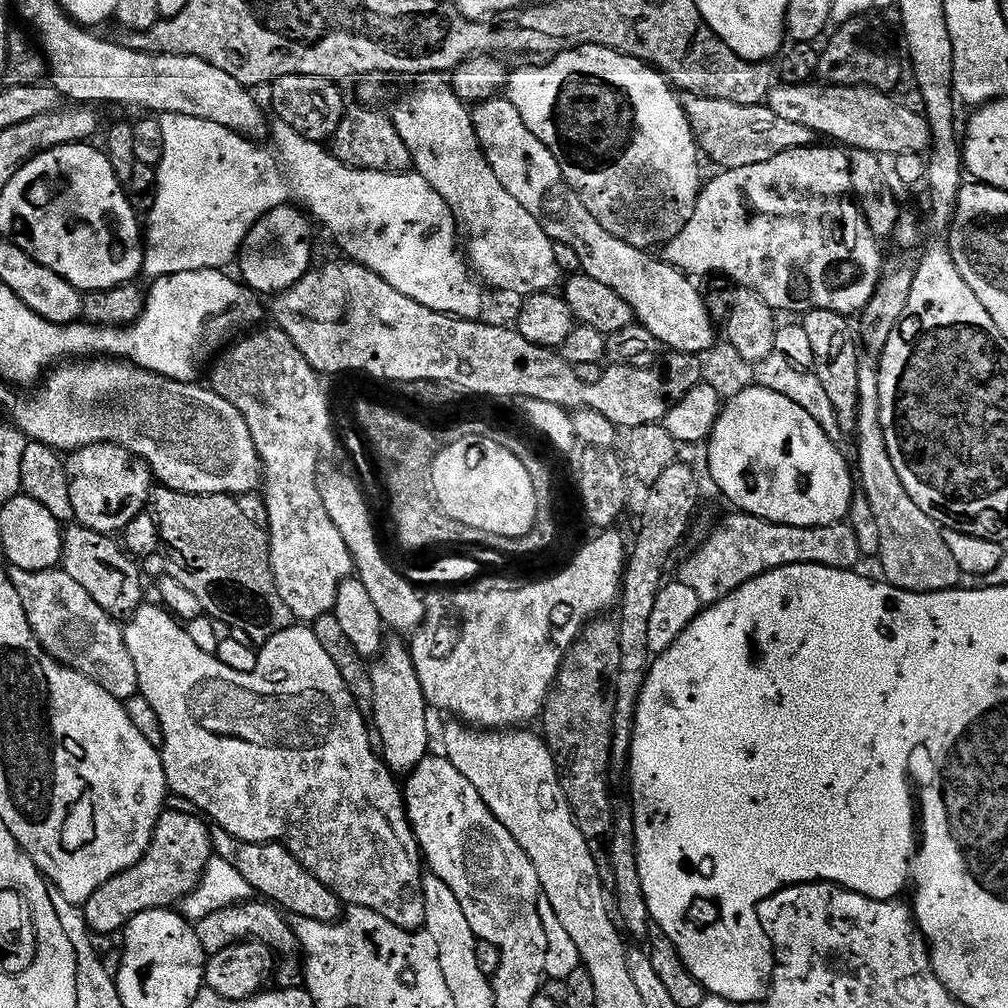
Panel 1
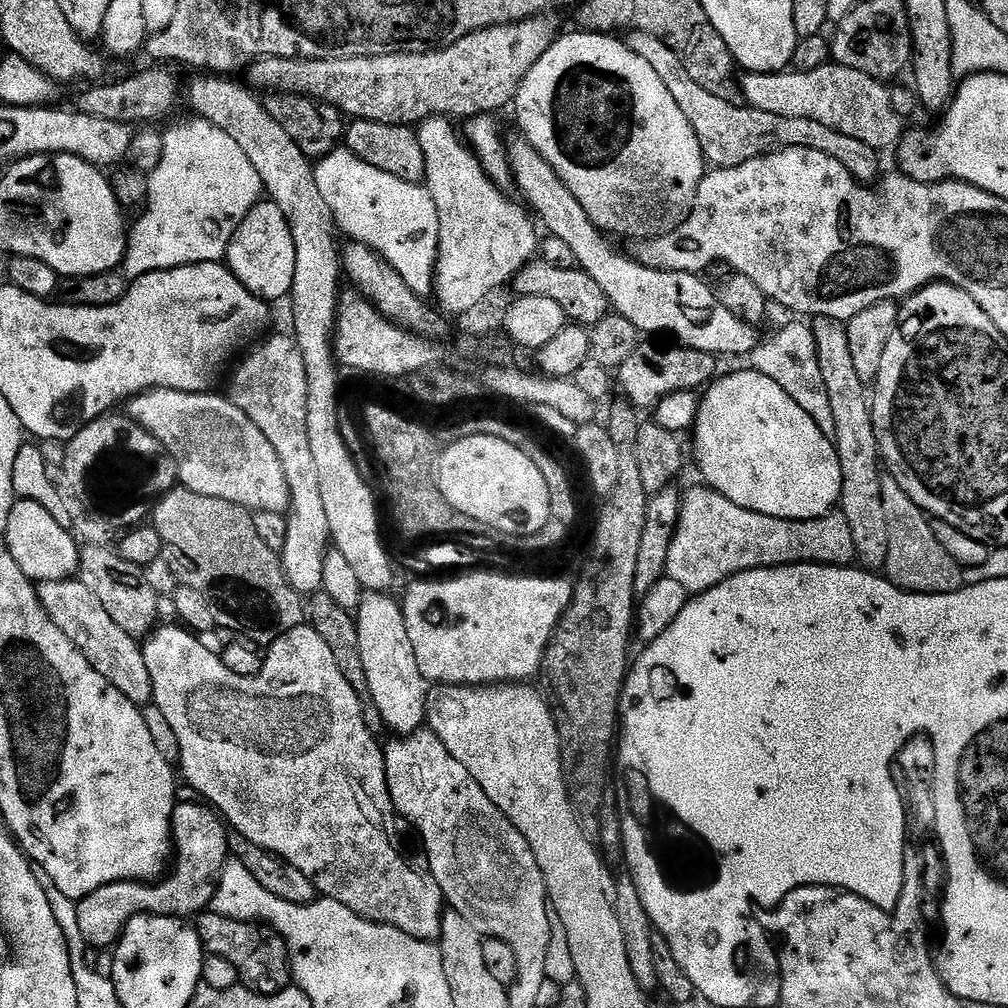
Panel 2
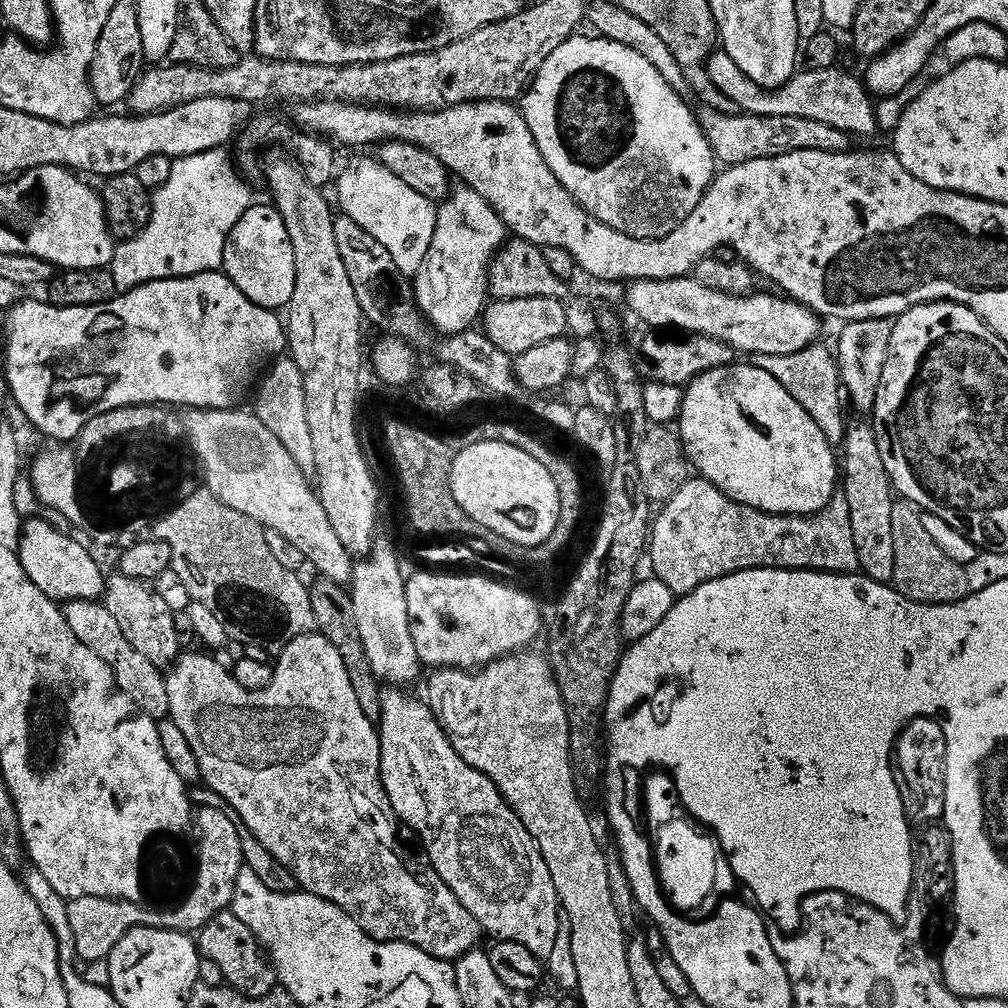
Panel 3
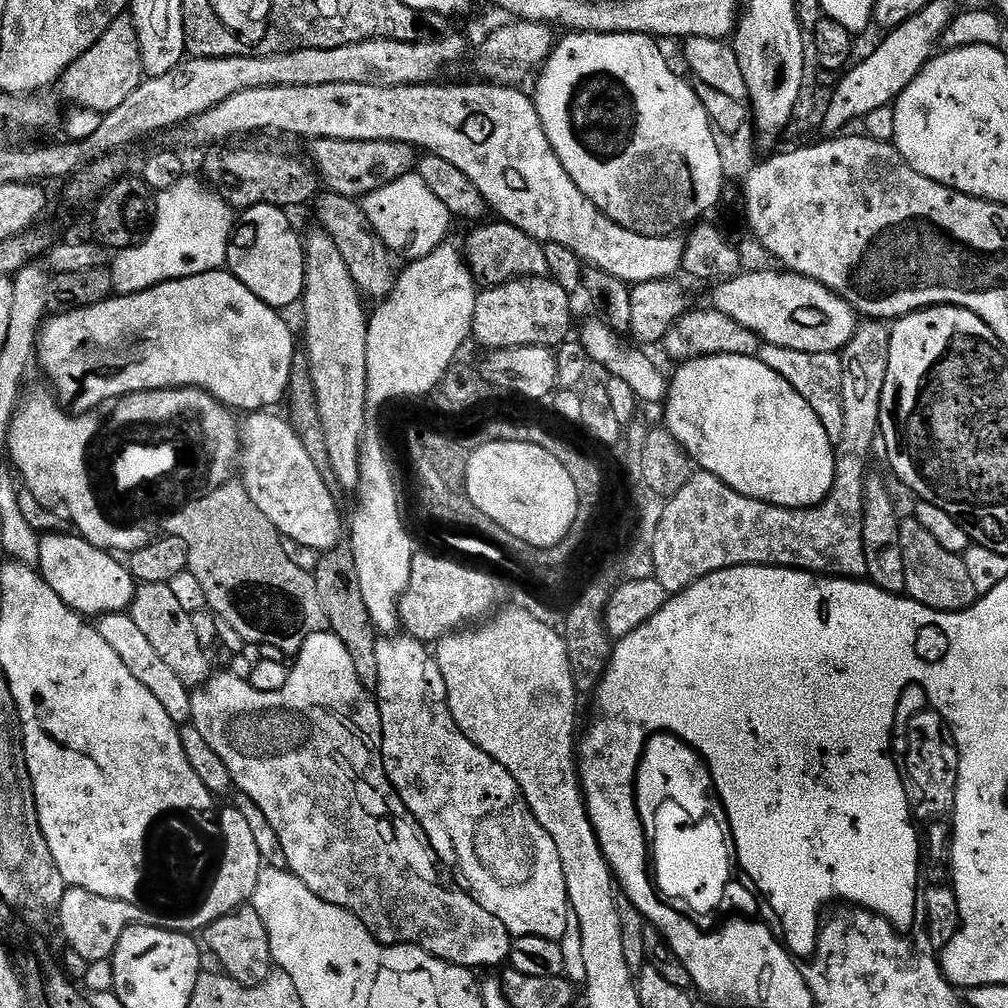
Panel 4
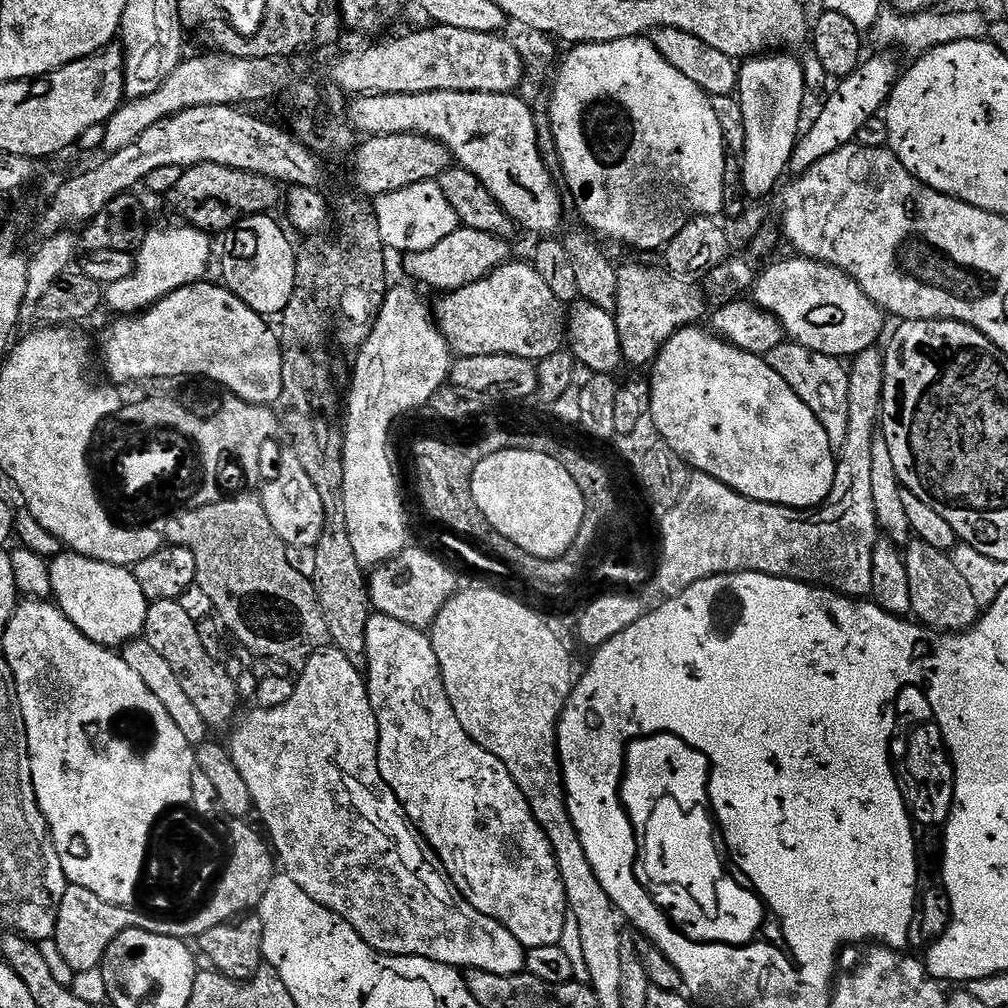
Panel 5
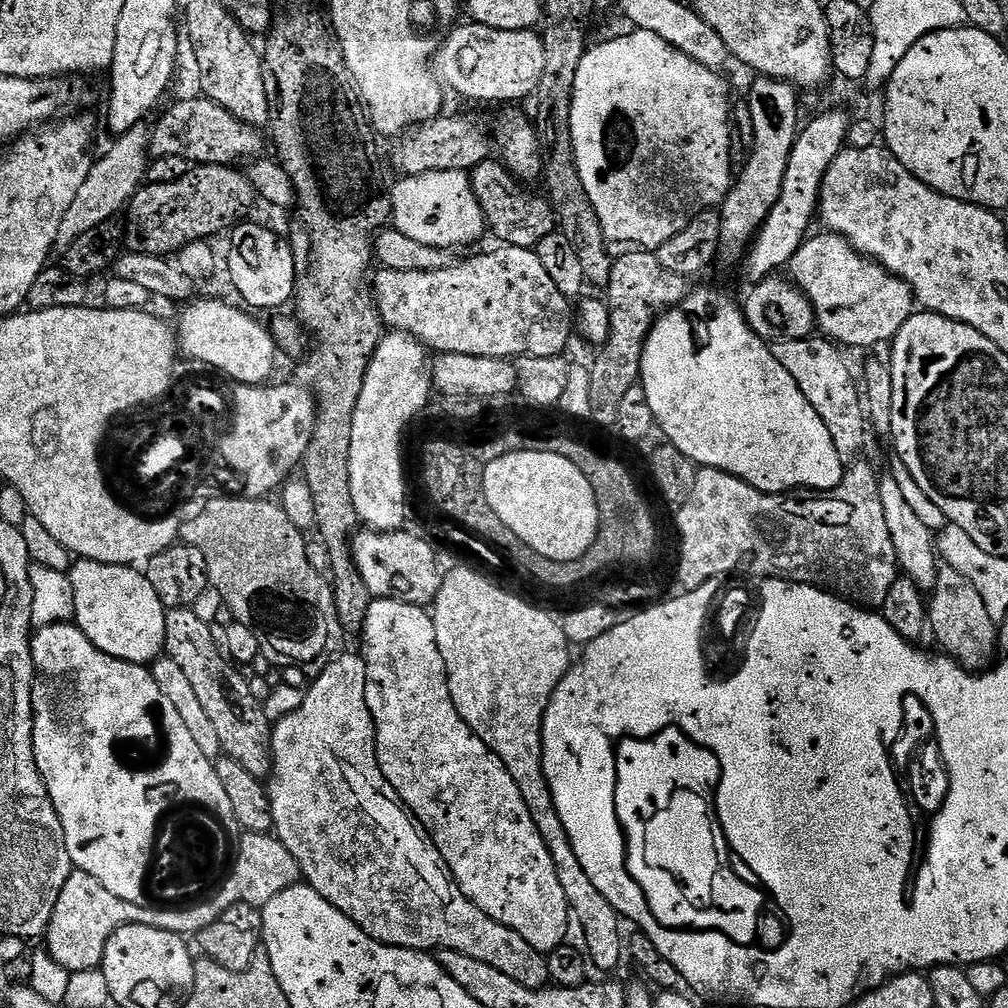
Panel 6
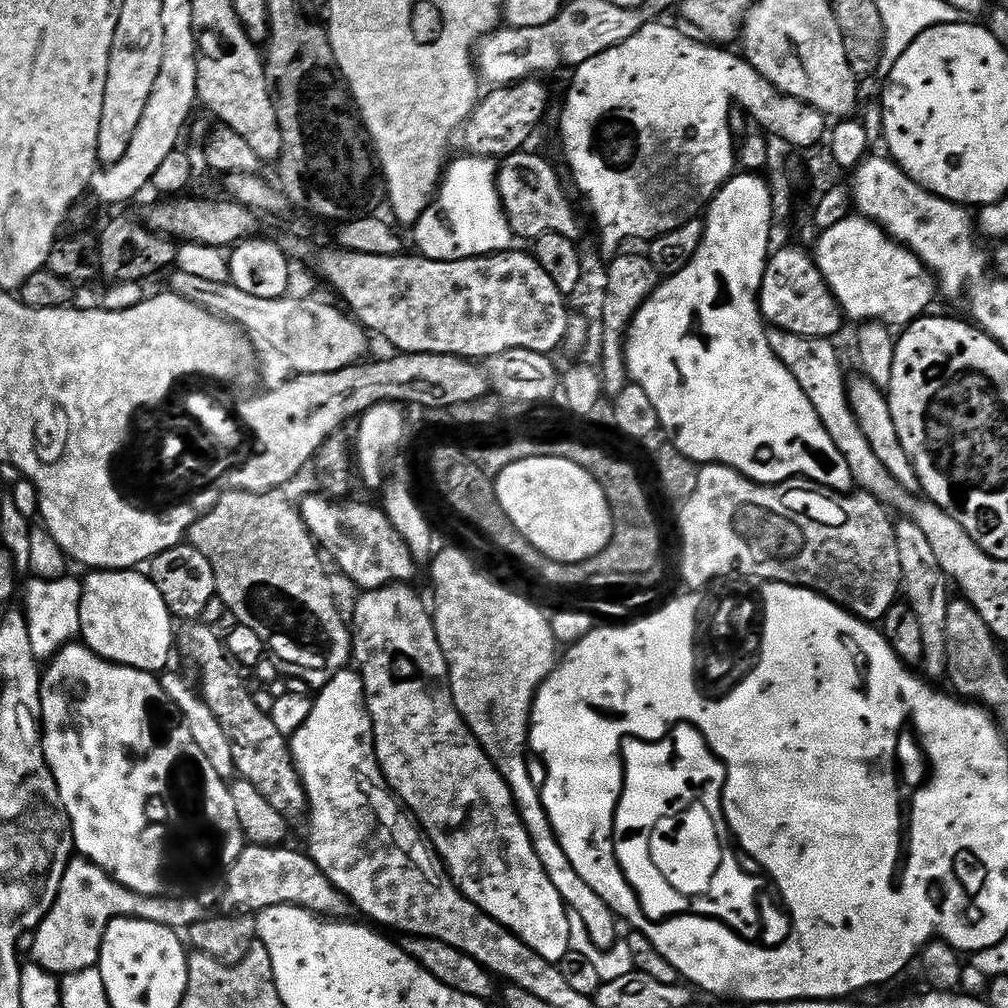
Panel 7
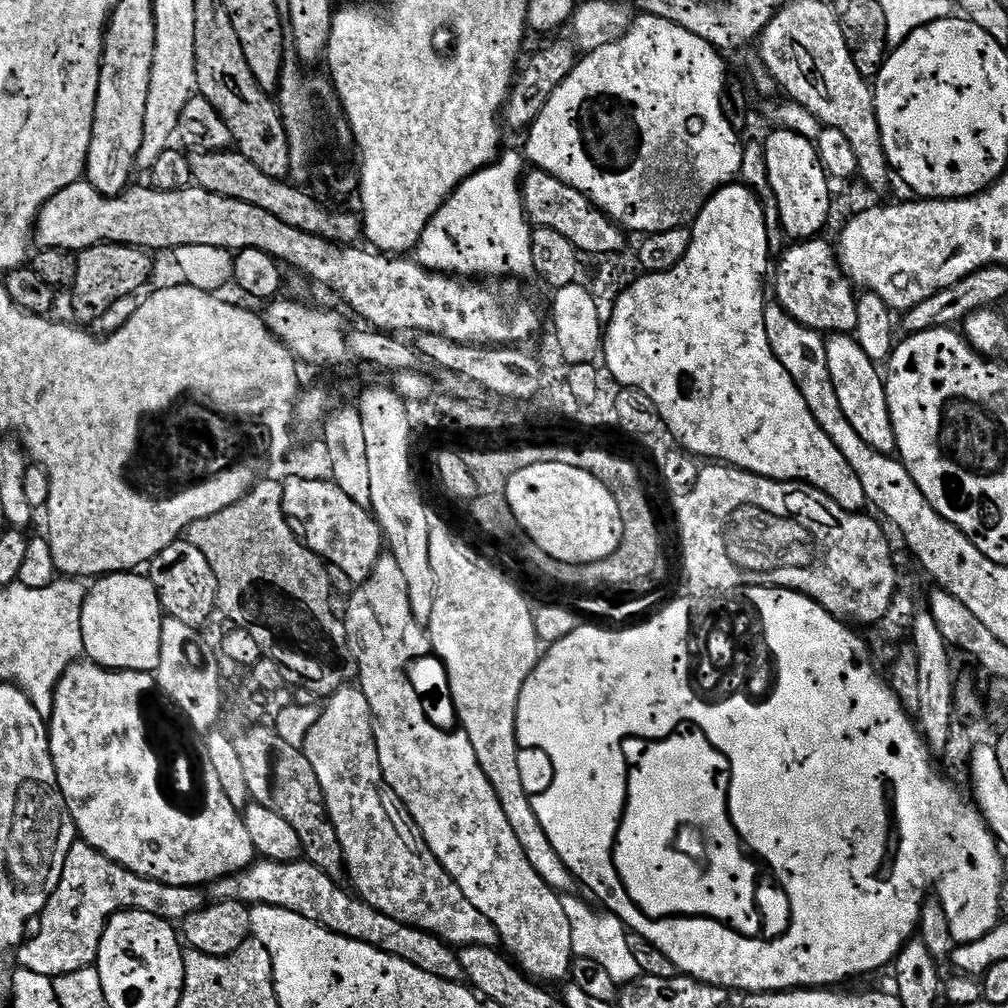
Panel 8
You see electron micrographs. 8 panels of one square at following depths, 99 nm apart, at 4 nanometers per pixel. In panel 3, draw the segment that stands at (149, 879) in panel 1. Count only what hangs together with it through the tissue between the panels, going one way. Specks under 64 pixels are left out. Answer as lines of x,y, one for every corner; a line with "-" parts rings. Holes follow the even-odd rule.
223,807
220,808
204,808
201,812
199,809
198,867
190,891
175,906
161,910
156,906
132,904
128,900
113,900
106,896
87,896
68,901
68,921
74,930
76,955
81,961
108,959
114,946
118,946
127,932
135,928
165,928
171,932
196,934
219,912
229,911
238,876
246,865
240,841
241,829
237,821

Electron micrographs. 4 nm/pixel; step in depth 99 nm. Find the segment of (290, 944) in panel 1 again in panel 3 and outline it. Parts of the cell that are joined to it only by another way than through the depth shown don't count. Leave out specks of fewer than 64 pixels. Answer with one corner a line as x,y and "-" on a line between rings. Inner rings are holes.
231,910
219,912
205,928
200,929
198,947
201,957
217,963
225,981
242,995
260,1000
277,991
276,965
272,963
269,953
254,934
254,930
250,930
250,926
246,926
246,922
239,920

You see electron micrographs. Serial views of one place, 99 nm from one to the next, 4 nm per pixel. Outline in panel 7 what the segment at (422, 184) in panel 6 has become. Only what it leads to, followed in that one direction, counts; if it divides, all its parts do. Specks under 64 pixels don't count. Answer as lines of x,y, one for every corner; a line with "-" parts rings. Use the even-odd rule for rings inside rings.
460,154
445,167
440,187
428,208
421,213
411,229
416,239
415,251
428,260
465,260
475,256
493,256
496,252
506,252
513,247
512,227
504,213
500,195
496,189
498,164
487,156

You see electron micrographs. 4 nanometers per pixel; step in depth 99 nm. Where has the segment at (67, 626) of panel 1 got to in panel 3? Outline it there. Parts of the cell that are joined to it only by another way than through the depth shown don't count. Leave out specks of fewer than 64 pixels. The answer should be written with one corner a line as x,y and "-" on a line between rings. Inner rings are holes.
70,600
63,605
62,611
70,630
74,630
74,634
83,644
90,646
90,650
94,650
98,658
102,658
112,667
120,691
126,693
140,711
153,718
169,715
170,694
165,673
152,664
150,658
142,658
142,654
134,650
126,634
122,634
118,618
114,618
114,614
110,614
103,603
94,600

